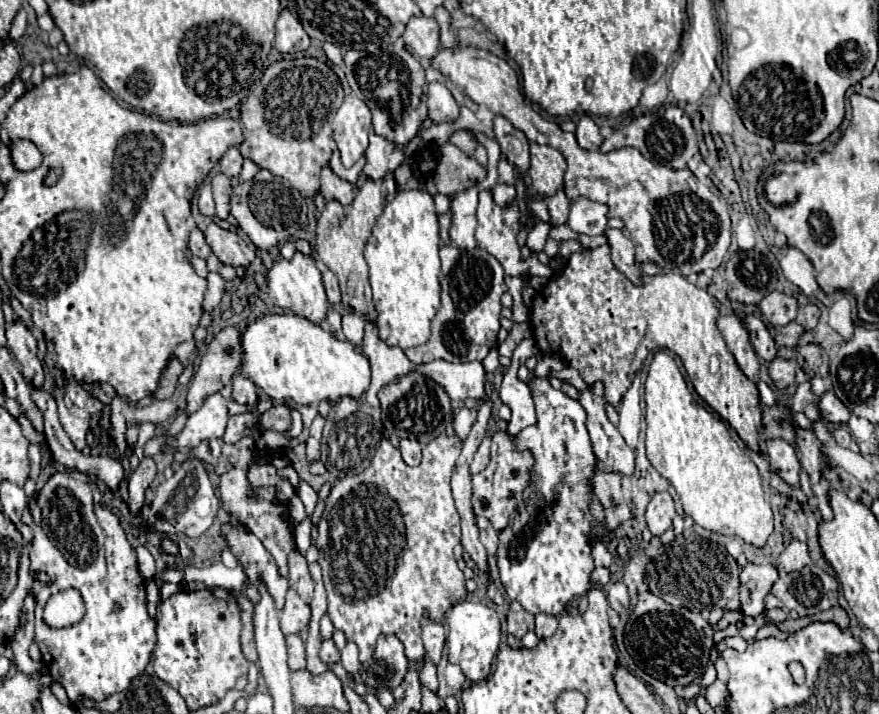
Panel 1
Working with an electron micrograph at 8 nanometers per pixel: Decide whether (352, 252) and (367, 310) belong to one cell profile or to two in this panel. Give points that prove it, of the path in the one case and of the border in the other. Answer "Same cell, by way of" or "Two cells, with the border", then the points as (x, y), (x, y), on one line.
Same cell, by way of (363, 306)

